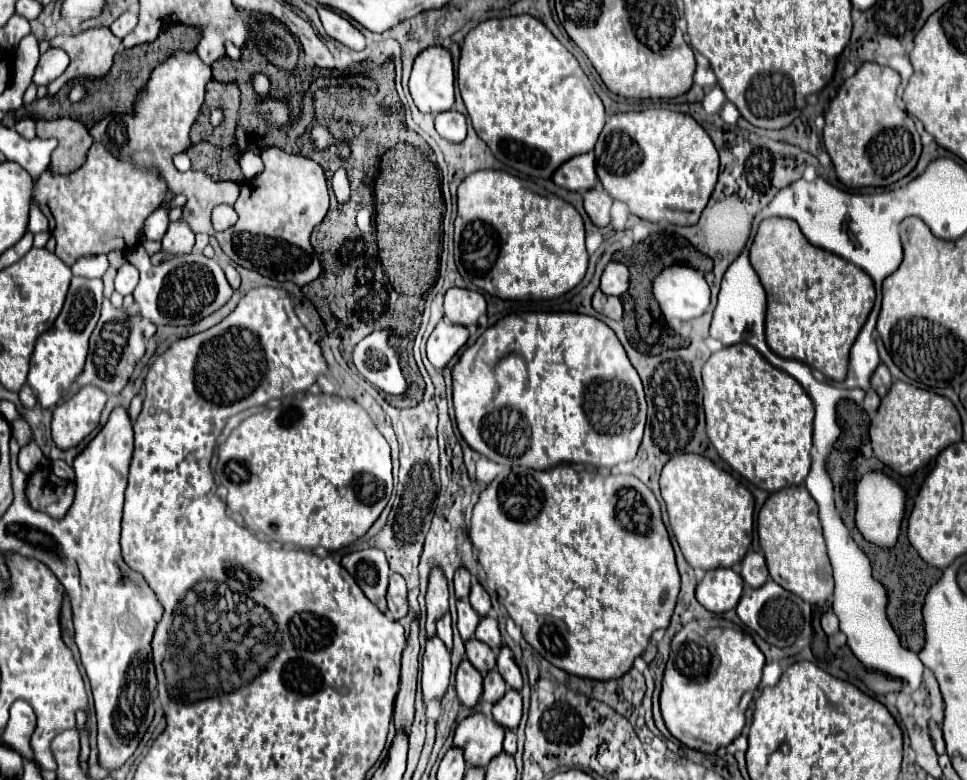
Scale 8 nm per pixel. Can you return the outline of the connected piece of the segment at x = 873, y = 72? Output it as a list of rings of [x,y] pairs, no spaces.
[[[863,63],[853,77],[849,77],[843,87],[839,89],[837,97],[831,101],[829,111],[825,113],[825,129],[823,129],[823,143],[831,161],[835,165],[837,179],[851,189],[859,187],[887,187],[897,183],[899,179],[907,177],[919,161],[921,155],[921,137],[915,129],[913,119],[897,105],[897,87],[901,77],[891,67],[881,67],[877,63]]]

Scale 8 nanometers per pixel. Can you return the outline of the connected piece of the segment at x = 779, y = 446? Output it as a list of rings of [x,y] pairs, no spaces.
[[[737,343],[733,347],[723,347],[713,353],[703,367],[703,385],[705,385],[705,417],[707,417],[707,435],[715,445],[721,459],[725,459],[733,471],[743,475],[747,481],[757,485],[763,491],[775,493],[789,485],[801,485],[811,467],[811,423],[815,409],[811,397],[805,393],[799,381],[795,381],[785,371],[773,367],[765,357],[751,345]]]

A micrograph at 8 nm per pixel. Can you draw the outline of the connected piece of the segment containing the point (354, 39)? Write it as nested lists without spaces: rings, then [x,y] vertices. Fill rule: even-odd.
[[[317,7],[319,19],[327,31],[327,35],[339,43],[343,43],[345,47],[353,49],[353,51],[363,51],[365,49],[365,37],[339,13],[325,9],[325,7]]]

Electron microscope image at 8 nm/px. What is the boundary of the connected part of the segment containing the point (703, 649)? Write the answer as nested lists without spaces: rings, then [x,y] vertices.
[[[725,619],[687,623],[671,641],[671,655],[667,661],[661,689],[661,713],[671,735],[683,745],[701,753],[715,753],[717,749],[733,743],[745,727],[745,711],[753,699],[755,689],[761,683],[763,665],[765,655],[755,645],[753,637],[741,631],[737,625]]]

